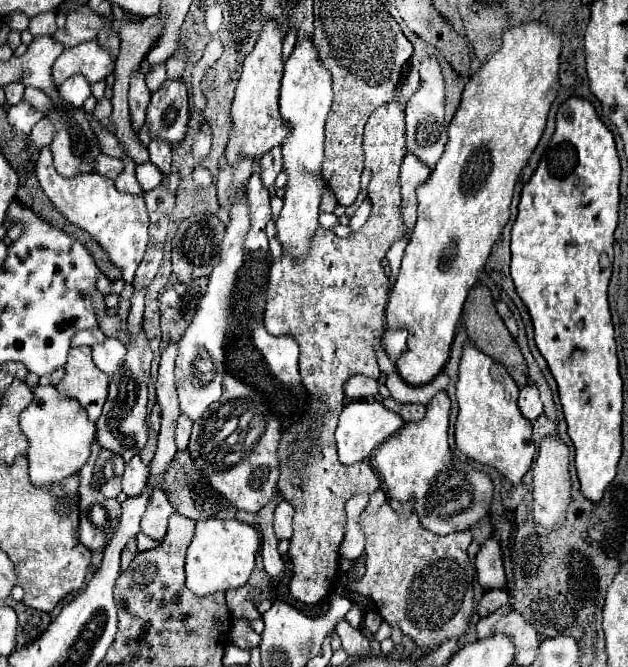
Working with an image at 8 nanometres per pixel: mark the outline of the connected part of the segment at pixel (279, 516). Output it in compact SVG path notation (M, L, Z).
M280 501L276 511L274 511L274 533L276 539L290 539L292 537L292 517L294 517L294 509L290 503Z

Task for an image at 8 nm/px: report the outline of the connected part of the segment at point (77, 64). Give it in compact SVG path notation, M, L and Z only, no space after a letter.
M86 41L72 49L66 49L56 59L56 71L52 71L54 85L58 87L72 75L84 75L90 83L104 81L114 71L114 57L104 51L98 41Z

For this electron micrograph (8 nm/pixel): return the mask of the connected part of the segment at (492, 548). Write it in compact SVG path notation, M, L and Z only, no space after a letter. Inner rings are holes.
M494 537L488 539L476 553L476 575L478 575L480 585L486 585L488 591L494 587L506 587L502 553Z

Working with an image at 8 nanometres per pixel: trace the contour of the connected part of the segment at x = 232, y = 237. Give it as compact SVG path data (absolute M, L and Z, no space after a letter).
M242 193L230 211L230 225L226 227L226 235L222 241L220 263L214 267L214 273L208 279L208 291L198 305L198 313L178 345L176 391L178 391L178 399L180 399L180 413L184 417L188 417L190 421L198 421L198 417L202 417L204 411L212 403L216 403L222 395L222 389L220 389L220 383L224 377L222 345L226 341L226 333L228 333L228 325L230 325L230 305L232 305L230 301L232 301L236 271L242 267L242 261L244 261L242 237L246 235L248 227L250 227L250 219L246 213L246 197Z

